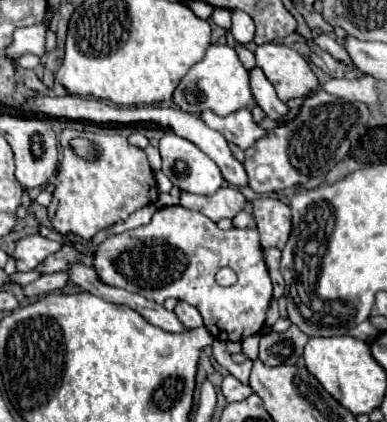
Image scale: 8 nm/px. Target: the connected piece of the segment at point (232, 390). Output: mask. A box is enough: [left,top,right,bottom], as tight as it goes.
[222,375,252,403]

